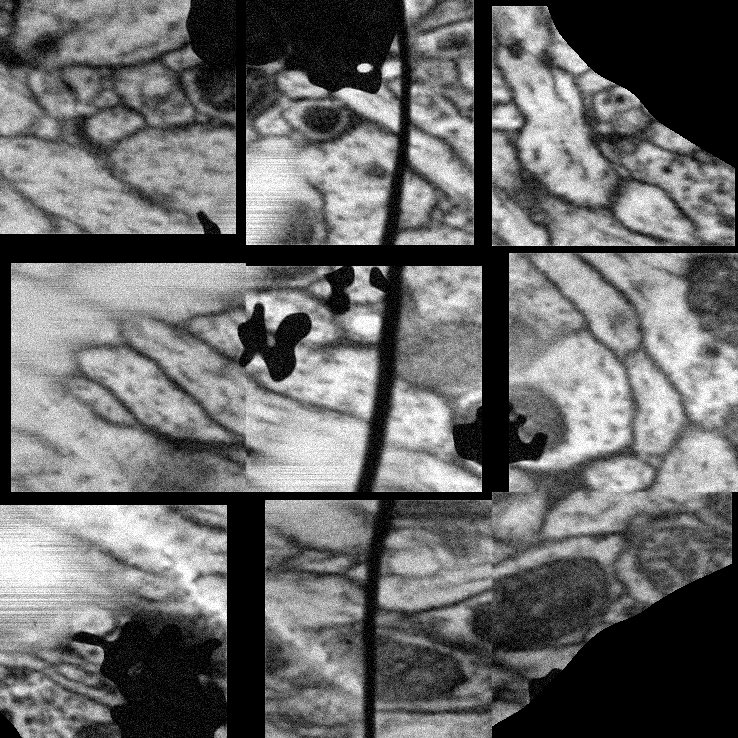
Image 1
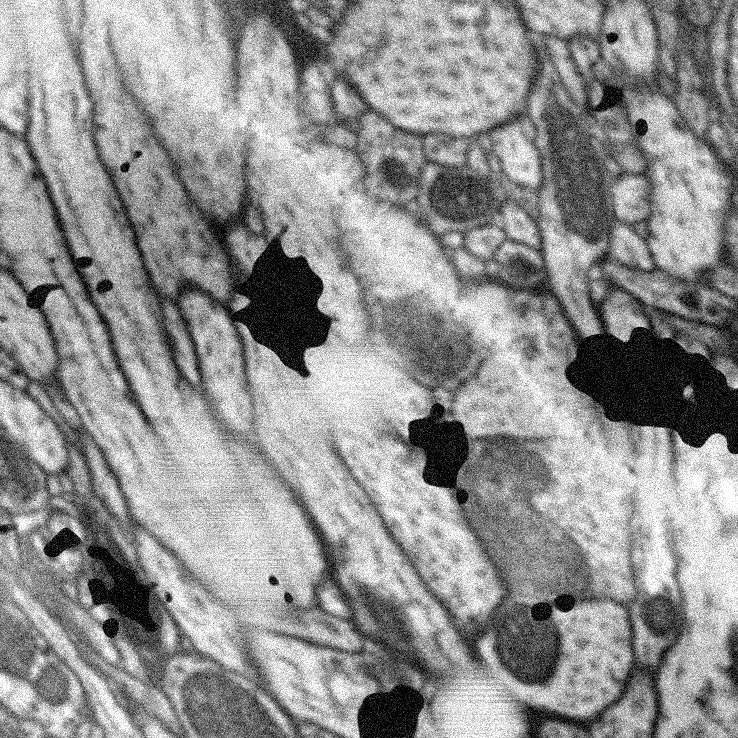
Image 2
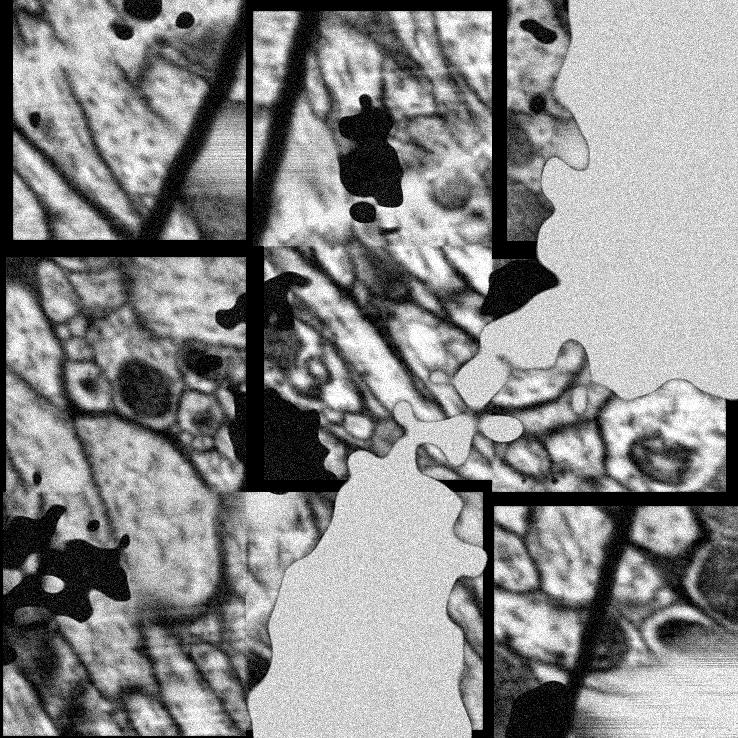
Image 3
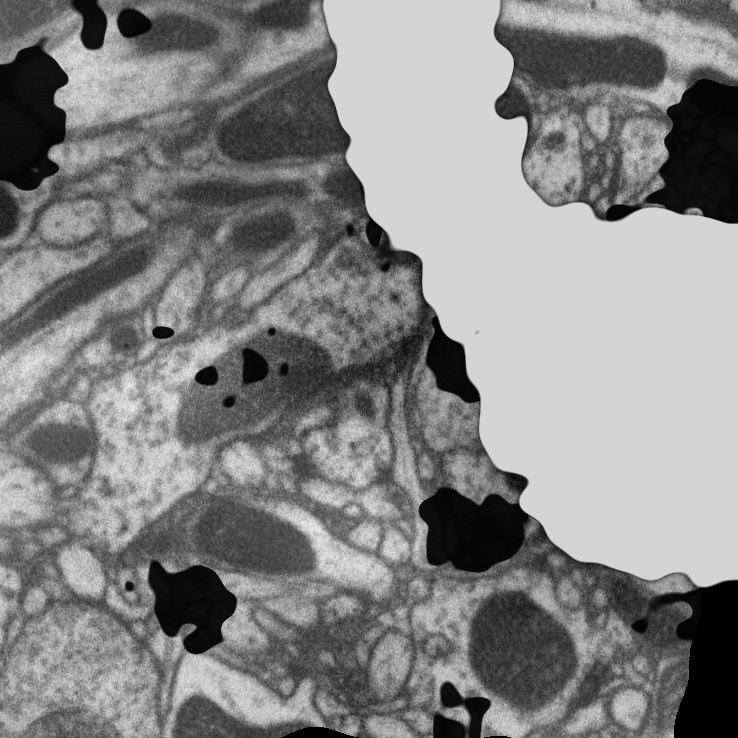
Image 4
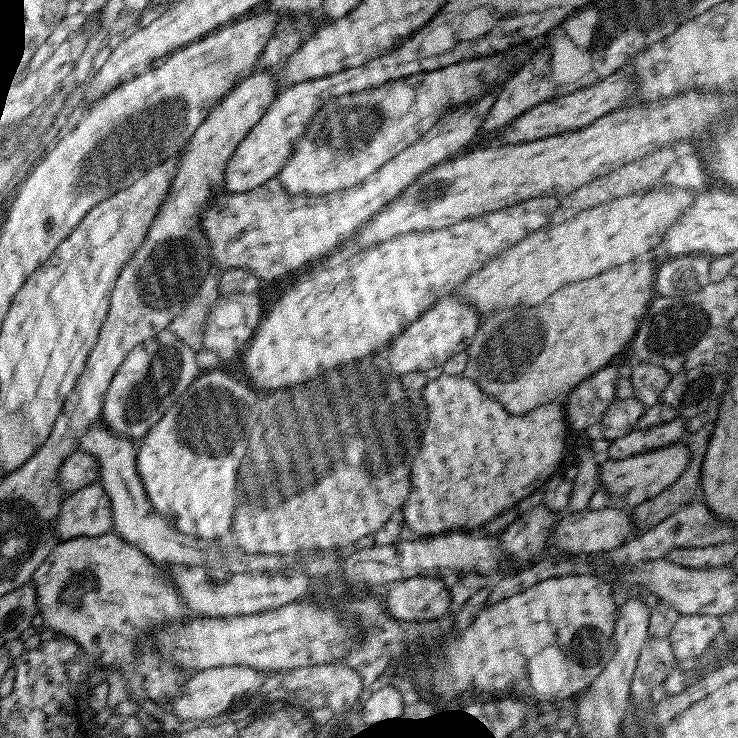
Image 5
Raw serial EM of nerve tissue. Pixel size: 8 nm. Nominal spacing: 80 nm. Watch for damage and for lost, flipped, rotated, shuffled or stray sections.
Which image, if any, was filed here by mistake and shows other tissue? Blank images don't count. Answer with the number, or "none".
4

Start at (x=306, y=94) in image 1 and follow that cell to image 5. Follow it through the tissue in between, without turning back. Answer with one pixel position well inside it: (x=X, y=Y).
(x=637, y=442)

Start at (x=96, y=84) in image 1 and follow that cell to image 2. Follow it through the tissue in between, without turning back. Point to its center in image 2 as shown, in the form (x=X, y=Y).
(x=347, y=104)

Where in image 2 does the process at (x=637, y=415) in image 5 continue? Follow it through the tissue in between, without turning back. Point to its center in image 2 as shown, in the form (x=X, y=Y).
(x=483, y=242)

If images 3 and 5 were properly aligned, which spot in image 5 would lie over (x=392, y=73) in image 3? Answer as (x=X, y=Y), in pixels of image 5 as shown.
(x=713, y=628)

